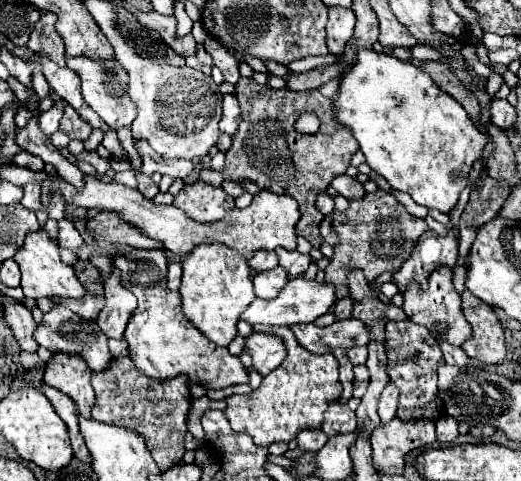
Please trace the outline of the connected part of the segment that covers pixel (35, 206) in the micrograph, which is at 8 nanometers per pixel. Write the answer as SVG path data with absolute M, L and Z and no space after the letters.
M26 183L22 189L24 189L22 205L32 209L32 211L42 209L42 205L40 205L40 185L38 183Z

